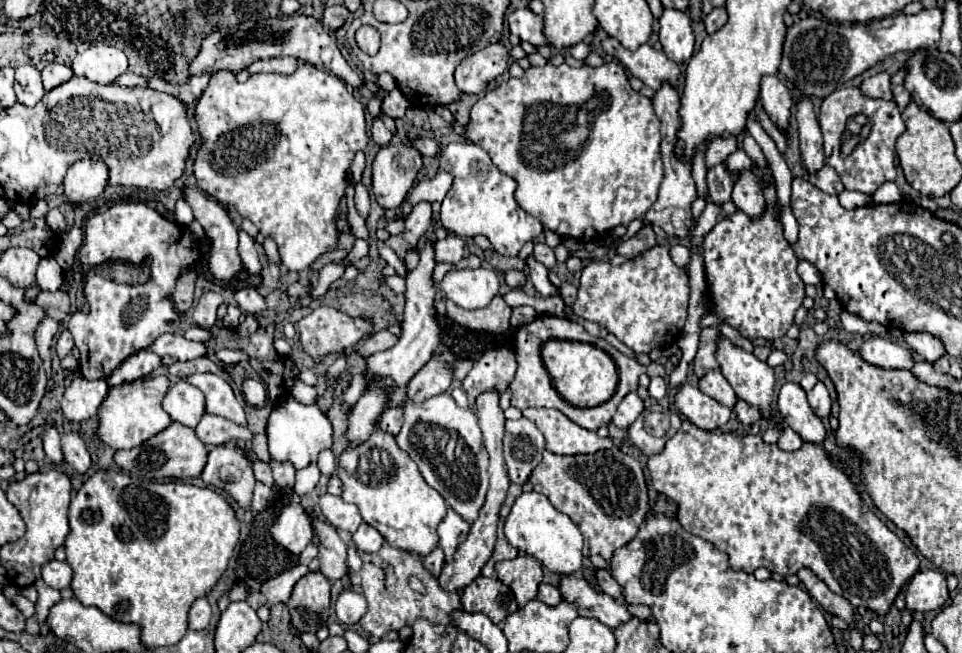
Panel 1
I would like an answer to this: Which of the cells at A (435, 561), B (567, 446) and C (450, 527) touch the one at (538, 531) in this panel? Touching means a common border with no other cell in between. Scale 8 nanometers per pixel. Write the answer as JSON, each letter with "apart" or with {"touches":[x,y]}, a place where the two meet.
{"A":"apart","B":"apart","C":"apart"}

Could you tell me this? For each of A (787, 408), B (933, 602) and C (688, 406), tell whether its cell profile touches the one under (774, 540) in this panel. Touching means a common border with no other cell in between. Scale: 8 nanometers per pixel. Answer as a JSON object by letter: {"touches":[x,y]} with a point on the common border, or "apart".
{"A":{"touches":[813,442]},"B":{"touches":[911,577]},"C":{"touches":[698,427]}}

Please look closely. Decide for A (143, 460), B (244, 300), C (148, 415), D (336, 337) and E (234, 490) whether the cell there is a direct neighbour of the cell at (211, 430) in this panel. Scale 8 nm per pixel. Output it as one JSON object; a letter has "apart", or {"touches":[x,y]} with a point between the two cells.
{"A":{"touches":[200,439]},"B":"apart","C":"apart","D":"apart","E":{"touches":[223,444]}}

